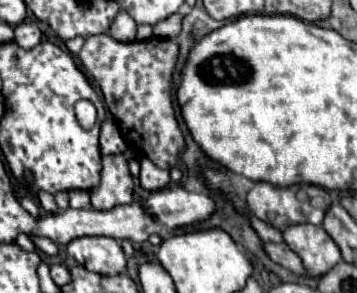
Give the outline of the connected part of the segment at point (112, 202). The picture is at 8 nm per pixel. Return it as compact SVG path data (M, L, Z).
M127 150L117 156L103 156L101 160L101 182L89 190L91 206L95 210L111 210L119 204L129 204L133 198L133 178L129 174L127 160L133 152Z

